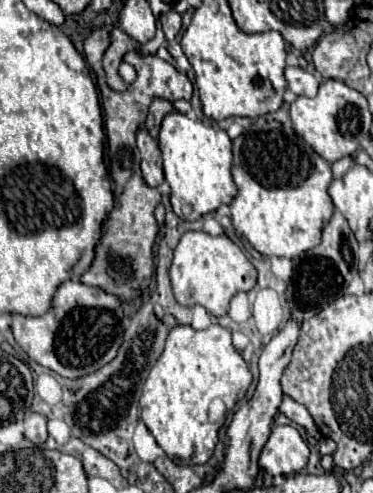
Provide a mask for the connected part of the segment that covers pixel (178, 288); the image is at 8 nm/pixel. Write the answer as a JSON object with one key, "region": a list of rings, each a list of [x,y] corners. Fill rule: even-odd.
{"region":[[[188,231],[182,235],[180,243],[174,249],[170,281],[176,301],[180,305],[202,305],[214,317],[226,315],[232,295],[238,291],[250,291],[256,285],[256,277],[258,273],[254,265],[226,235],[212,237],[204,231]]]}

